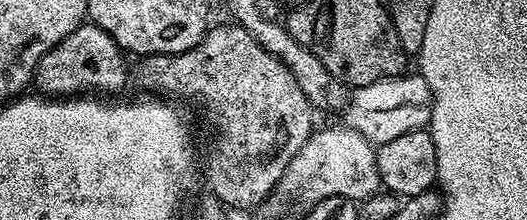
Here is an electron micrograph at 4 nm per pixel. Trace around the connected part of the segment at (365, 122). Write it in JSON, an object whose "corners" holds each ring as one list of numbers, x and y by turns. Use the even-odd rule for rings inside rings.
{"corners":[[404,73,373,81,373,85,356,87,350,92,346,107,341,112,342,122,352,127,372,145,397,141,404,133,422,131,431,121,429,85,418,73]]}

